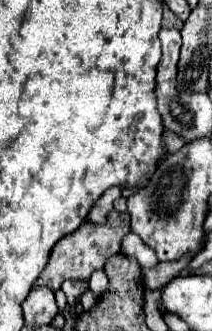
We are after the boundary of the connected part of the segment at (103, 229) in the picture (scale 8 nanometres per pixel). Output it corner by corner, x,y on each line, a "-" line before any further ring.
115,209
107,215
107,221
103,225
95,225
95,223
85,221
77,231
69,233
61,241
57,241
45,269
41,271
41,275
37,277
33,287
35,289
37,287
49,287
51,291
57,291
65,279
87,281
93,271
103,269
105,259
109,259
109,255
115,255
121,249
121,241
127,233
129,233
129,215
119,213

